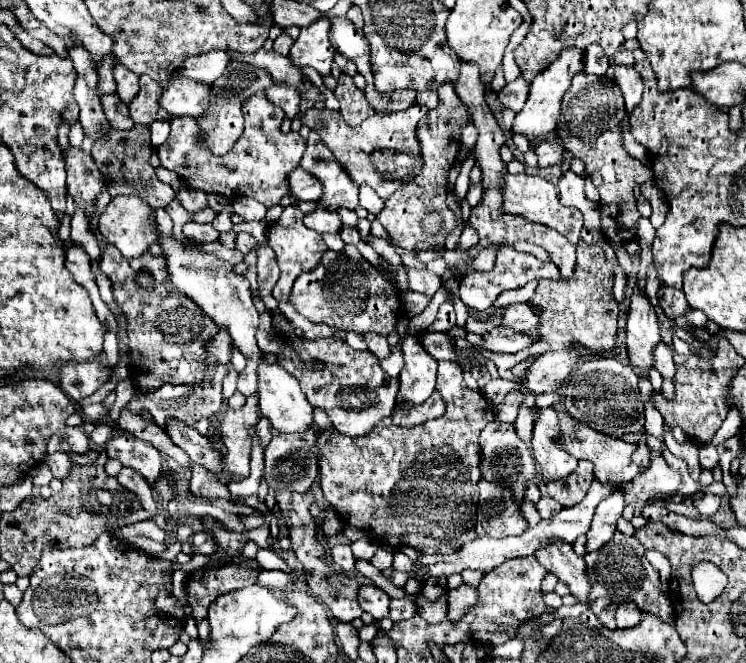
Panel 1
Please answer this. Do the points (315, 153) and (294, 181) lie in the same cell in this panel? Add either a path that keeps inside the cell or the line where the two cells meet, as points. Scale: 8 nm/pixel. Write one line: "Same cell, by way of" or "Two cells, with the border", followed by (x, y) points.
Two cells, with the border (298, 168), (303, 169), (303, 171), (306, 171), (311, 175), (314, 175), (318, 179), (318, 182), (322, 185), (322, 193), (317, 201)

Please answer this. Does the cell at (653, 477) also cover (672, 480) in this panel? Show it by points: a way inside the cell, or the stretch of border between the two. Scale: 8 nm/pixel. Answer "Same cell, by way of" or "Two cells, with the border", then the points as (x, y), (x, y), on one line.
Same cell, by way of (662, 479)

